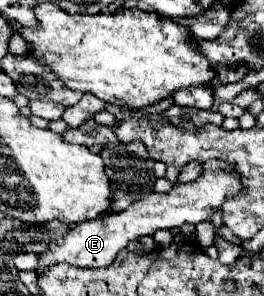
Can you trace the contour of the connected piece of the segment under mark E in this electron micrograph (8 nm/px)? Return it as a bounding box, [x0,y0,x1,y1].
[36,170,242,274]

